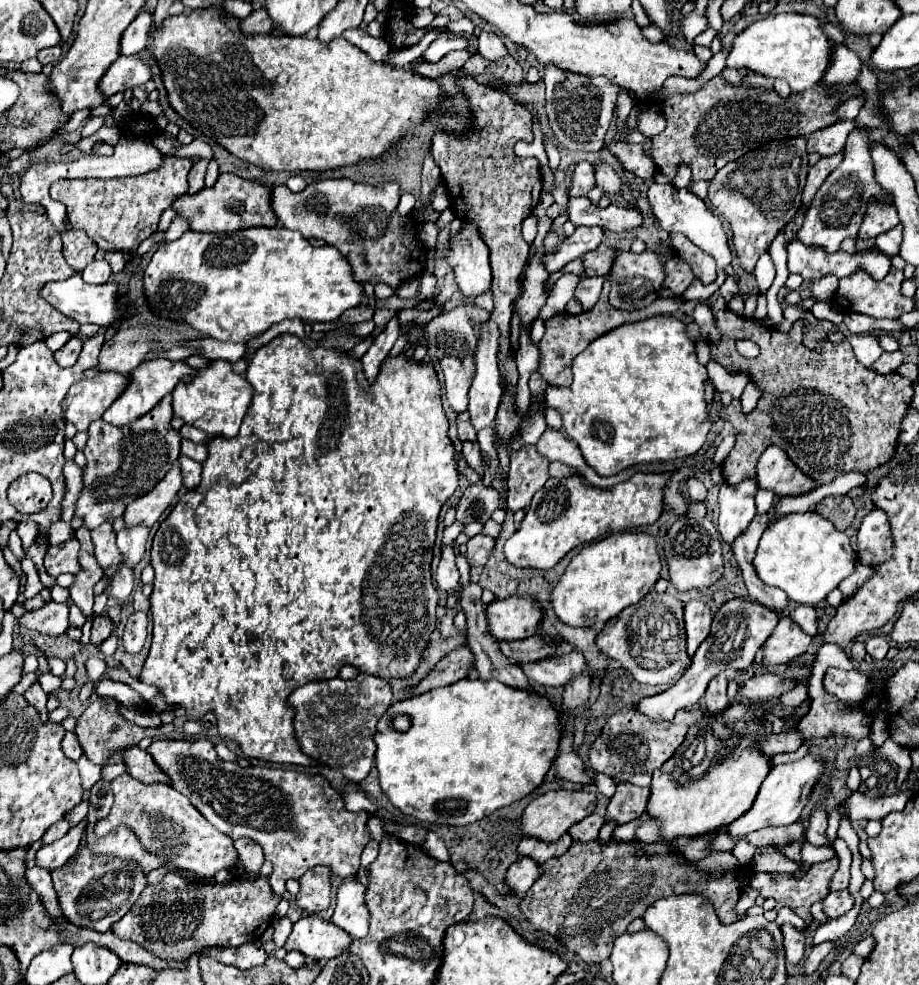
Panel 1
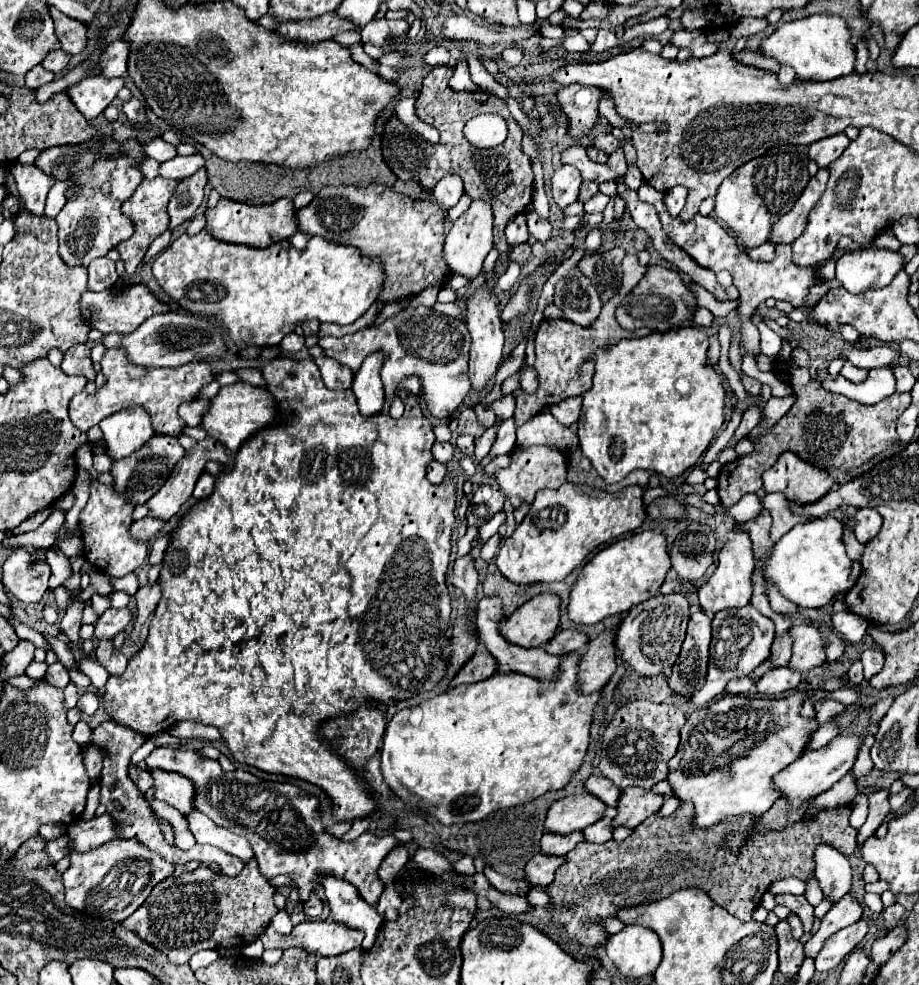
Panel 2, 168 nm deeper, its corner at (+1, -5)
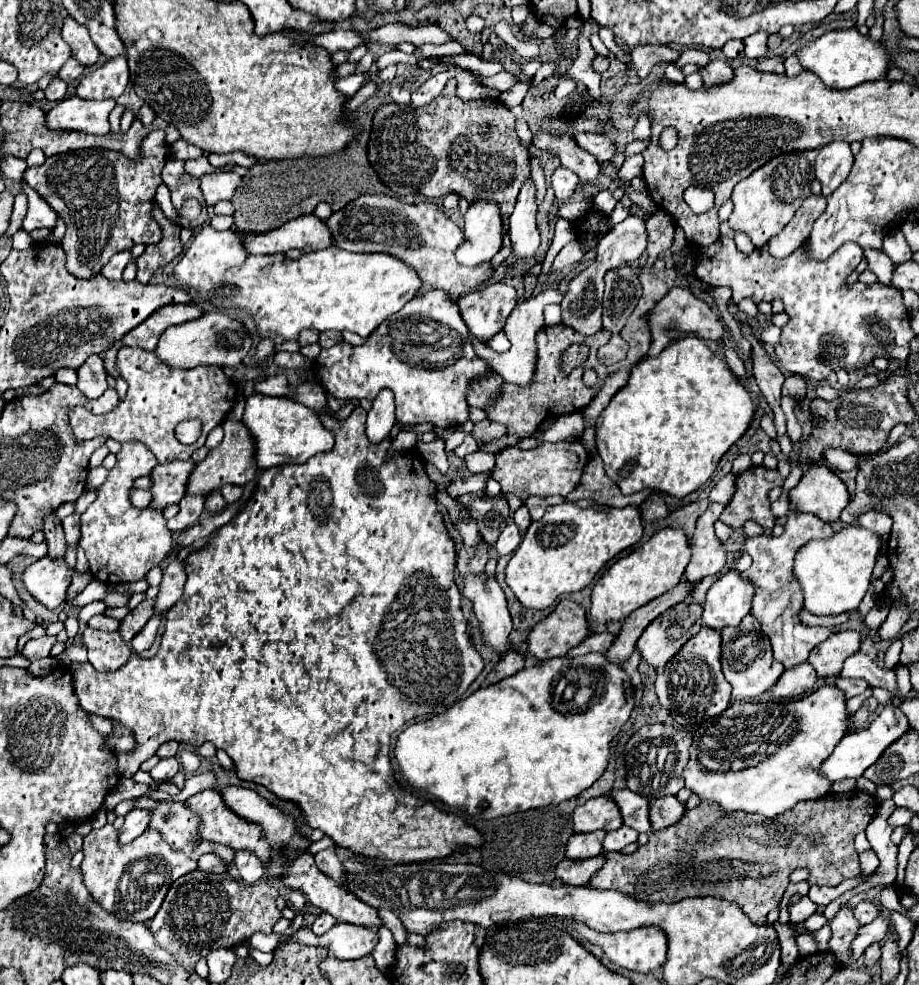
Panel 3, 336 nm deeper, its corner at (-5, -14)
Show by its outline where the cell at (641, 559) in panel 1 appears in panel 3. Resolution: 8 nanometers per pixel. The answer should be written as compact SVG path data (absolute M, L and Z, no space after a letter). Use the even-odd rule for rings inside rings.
M664 527L656 531L644 545L634 549L630 555L618 559L604 575L598 579L592 591L592 609L590 621L610 623L610 621L624 621L632 611L640 609L648 601L656 599L658 595L670 591L678 585L688 561L690 561L690 543L682 529Z

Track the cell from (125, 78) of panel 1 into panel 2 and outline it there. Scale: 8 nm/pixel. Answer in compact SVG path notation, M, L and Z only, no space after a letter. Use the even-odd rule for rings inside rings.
M92 76L72 86L72 90L68 90L68 96L76 104L76 108L84 114L86 120L94 120L98 114L102 114L110 106L110 102L116 98L122 86L124 86L122 76L118 78Z

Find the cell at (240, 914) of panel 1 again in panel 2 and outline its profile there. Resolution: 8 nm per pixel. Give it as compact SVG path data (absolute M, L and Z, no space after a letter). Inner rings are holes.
M256 858L248 860L242 874L234 878L198 866L192 872L170 876L156 884L148 900L120 926L164 952L172 964L186 964L198 950L244 948L252 940L258 940L278 912L274 894L276 888L258 870Z

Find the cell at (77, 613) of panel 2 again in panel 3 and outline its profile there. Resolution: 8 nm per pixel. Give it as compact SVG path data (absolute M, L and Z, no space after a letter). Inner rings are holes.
M86 629L82 641L88 649L88 661L98 671L116 671L120 669L130 655L128 643L120 637L120 633L106 633L96 629Z

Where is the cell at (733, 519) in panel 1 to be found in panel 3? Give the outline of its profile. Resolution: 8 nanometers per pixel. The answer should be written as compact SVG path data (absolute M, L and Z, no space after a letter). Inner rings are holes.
M738 571L722 575L706 593L704 603L704 625L712 629L736 627L746 613L750 613L754 587L746 583Z

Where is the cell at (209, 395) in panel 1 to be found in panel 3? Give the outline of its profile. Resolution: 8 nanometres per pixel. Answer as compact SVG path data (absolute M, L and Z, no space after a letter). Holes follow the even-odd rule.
M262 393L248 397L242 421L254 437L256 463L262 469L284 463L306 463L310 457L326 453L334 447L334 435L322 425L318 415L306 405L286 397L270 397Z

